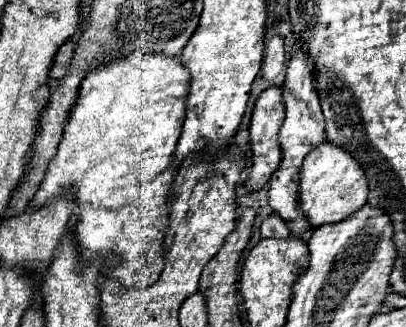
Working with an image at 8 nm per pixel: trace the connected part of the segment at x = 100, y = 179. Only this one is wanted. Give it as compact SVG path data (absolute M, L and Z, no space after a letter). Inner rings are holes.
M134 52L126 58L116 58L116 60L110 60L110 62L104 62L96 68L90 68L90 72L86 74L86 78L82 80L82 86L80 86L80 94L78 94L78 100L76 100L76 106L72 108L72 114L70 114L70 122L64 130L64 136L58 144L58 150L54 154L54 158L50 160L48 168L46 168L46 178L42 180L36 196L30 200L30 206L32 208L40 208L44 206L52 196L60 194L60 192L66 192L70 198L74 198L76 206L78 206L78 224L76 224L76 238L78 238L78 244L80 244L80 250L82 250L82 258L84 260L92 260L96 256L102 256L106 258L108 254L118 254L122 258L120 266L116 266L112 270L112 276L118 278L126 288L148 288L152 286L152 282L158 280L160 272L164 270L164 228L168 228L168 200L172 196L172 184L174 184L174 178L178 174L178 164L176 160L172 158L174 152L176 152L176 144L178 144L178 138L182 134L182 124L184 124L184 108L186 108L186 96L188 96L188 88L190 88L190 72L188 68L184 68L180 56L164 56L164 54L146 54L146 52ZM74 186L74 192L70 194L68 188Z

